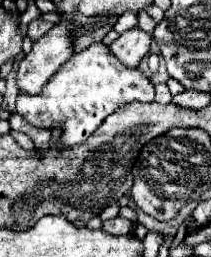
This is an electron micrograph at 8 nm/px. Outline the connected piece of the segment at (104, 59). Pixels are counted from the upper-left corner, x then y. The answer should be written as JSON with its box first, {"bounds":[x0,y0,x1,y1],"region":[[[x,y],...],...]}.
{"bounds":[17,43,155,147],"region":[[[93,43],[85,51],[75,53],[65,61],[55,75],[45,83],[39,95],[19,95],[17,113],[37,129],[59,129],[61,145],[75,147],[87,141],[89,135],[105,121],[107,115],[115,113],[119,107],[125,107],[133,101],[153,101],[155,89],[151,81],[139,71],[123,67],[105,43]]]}

